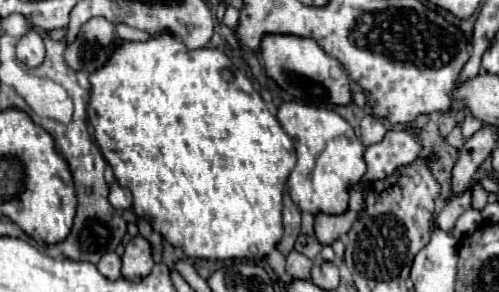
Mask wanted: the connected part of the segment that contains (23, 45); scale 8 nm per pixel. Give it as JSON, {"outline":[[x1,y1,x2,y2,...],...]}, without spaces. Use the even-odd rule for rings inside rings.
{"outline":[[31,30,27,36,19,38,17,42,17,58,29,66,29,68,37,68,43,64,45,60,45,46,43,46,43,38,37,30]]}

